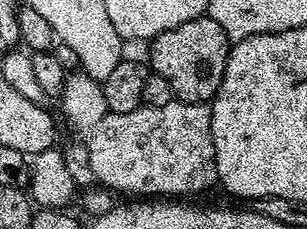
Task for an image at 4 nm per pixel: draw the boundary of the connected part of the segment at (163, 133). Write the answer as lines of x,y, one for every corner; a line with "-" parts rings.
174,101
170,105
161,107
140,106
130,113
109,113
94,125
92,131
87,132
86,146
88,149
88,160
90,169
94,169
94,177
97,184
103,185
113,192
125,191
128,197
184,197
180,195
196,195
199,191
204,191
207,187
216,187
218,180
216,177
216,162
214,161
214,141
212,140
212,109
207,103
181,103

